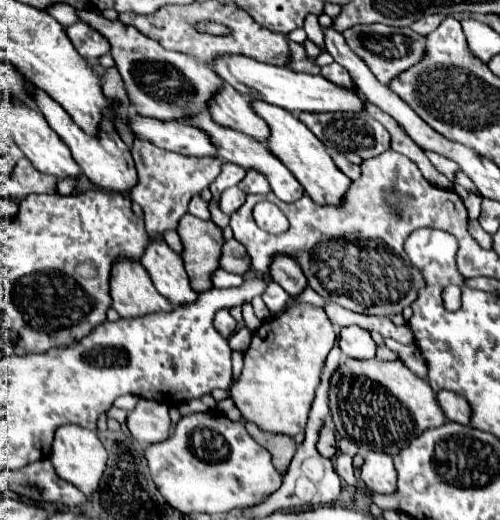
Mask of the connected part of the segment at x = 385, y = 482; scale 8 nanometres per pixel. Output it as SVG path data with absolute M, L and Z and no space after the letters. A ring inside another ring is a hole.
M368 452L362 464L362 482L370 492L394 494L396 492L396 470L392 458L384 452Z

